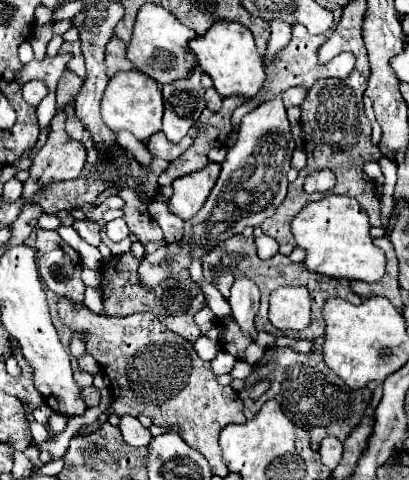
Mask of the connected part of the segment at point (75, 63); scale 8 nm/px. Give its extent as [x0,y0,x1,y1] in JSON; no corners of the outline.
[67,48,85,78]

